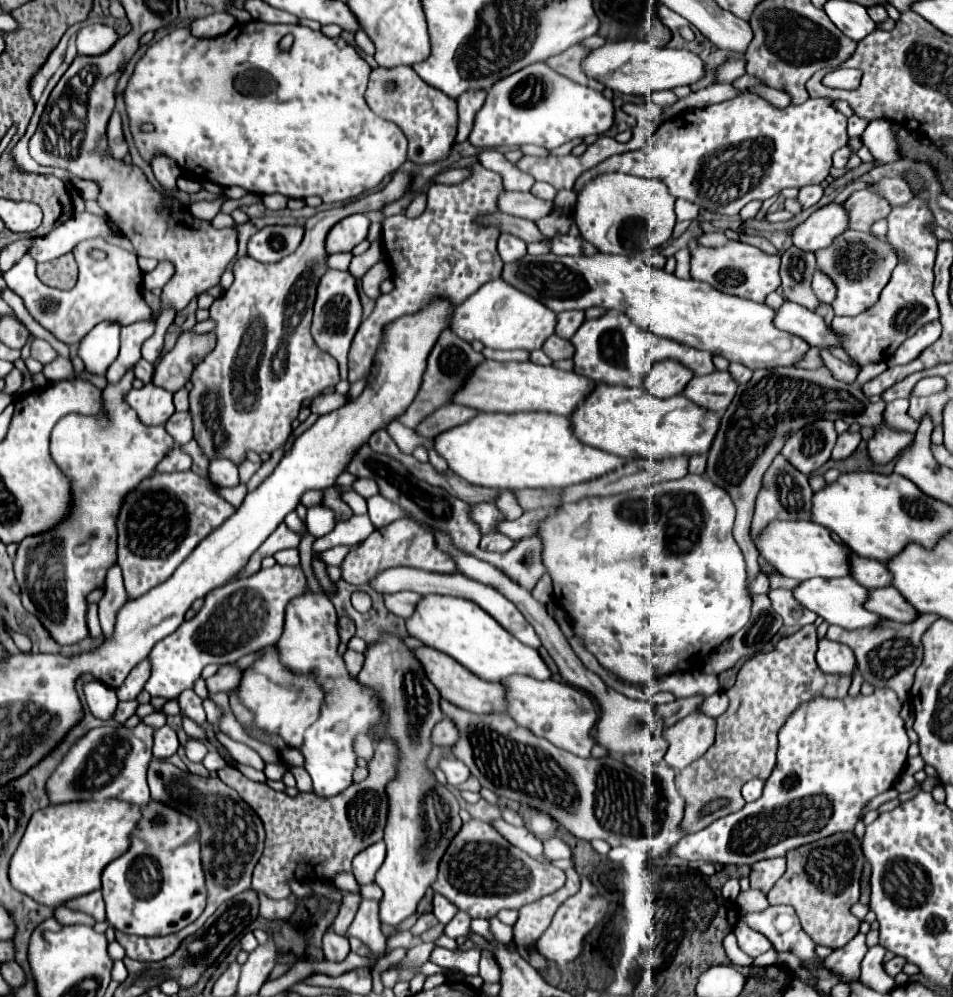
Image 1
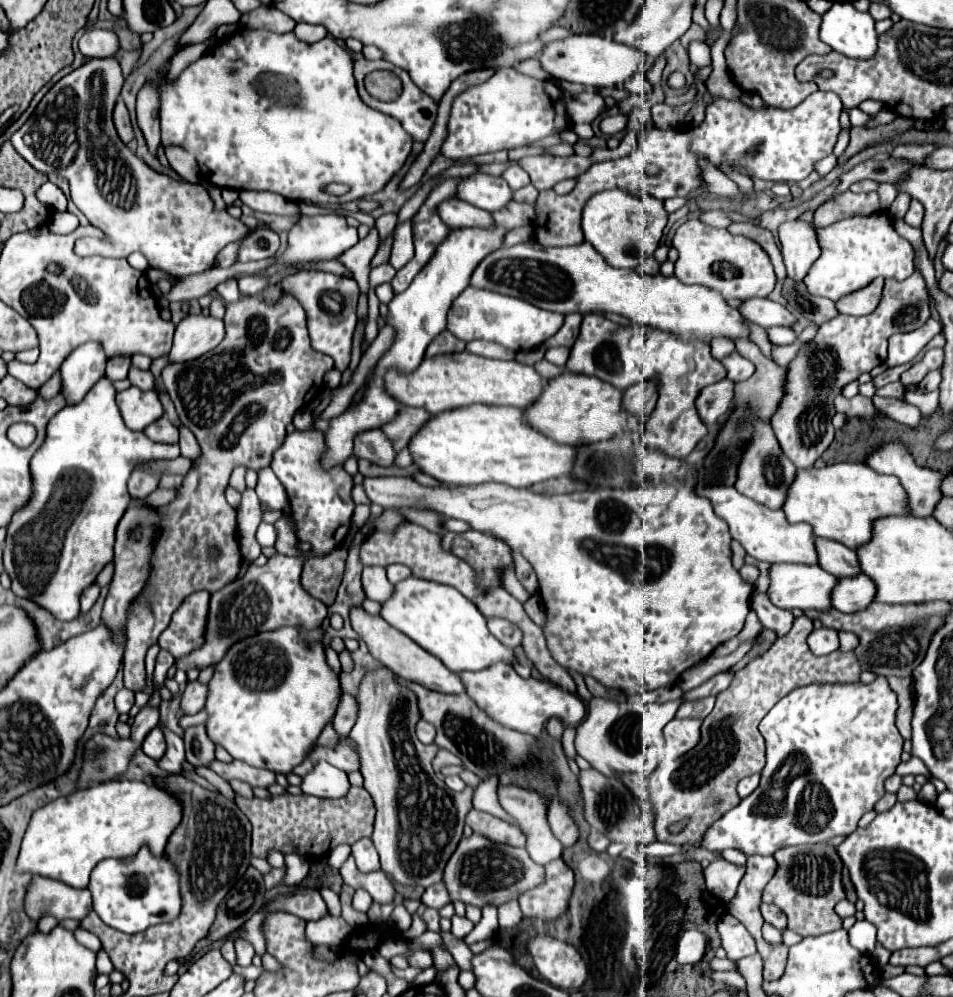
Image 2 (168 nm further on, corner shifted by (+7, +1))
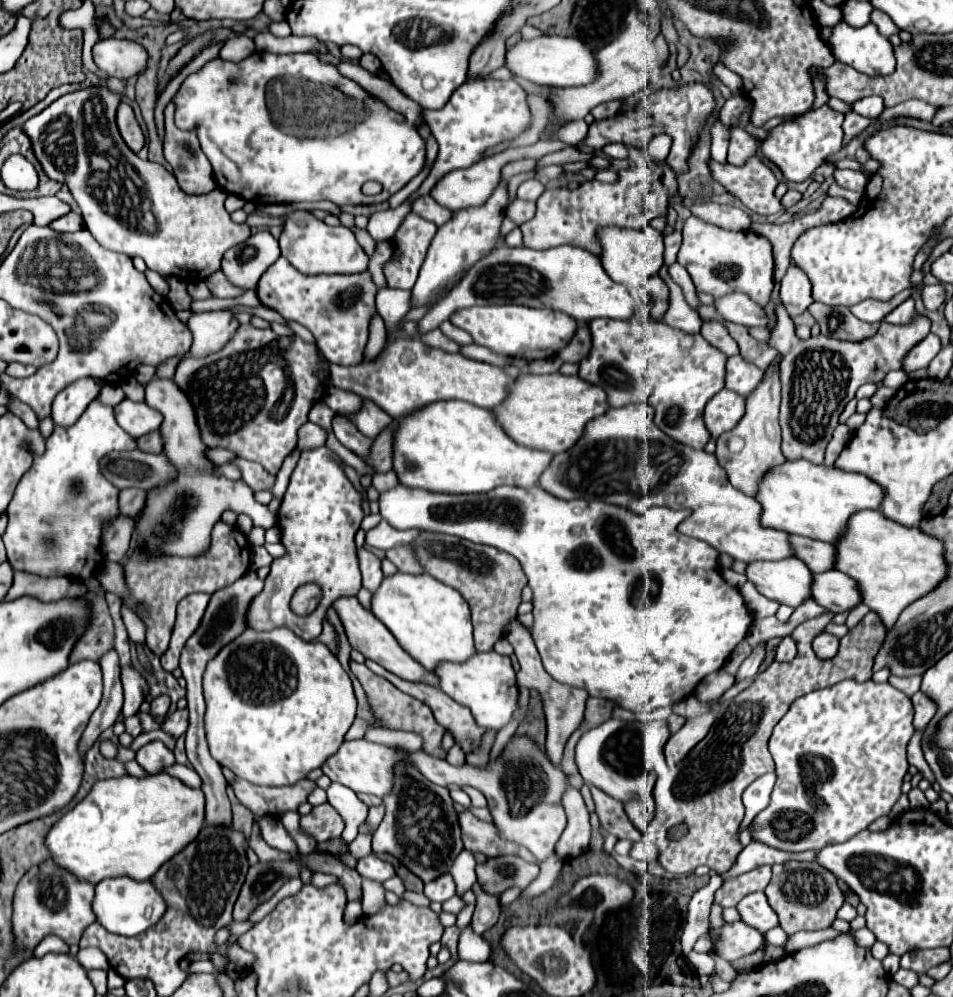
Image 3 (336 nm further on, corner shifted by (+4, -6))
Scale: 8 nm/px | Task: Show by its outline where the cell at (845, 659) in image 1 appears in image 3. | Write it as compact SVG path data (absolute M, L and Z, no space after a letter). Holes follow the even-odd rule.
M820 633L812 641L812 649L820 659L830 659L838 653L838 637L834 637L830 633Z

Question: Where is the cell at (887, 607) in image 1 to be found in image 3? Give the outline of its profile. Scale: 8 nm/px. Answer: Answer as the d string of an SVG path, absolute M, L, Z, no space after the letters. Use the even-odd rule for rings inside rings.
M834 569L824 573L814 573L810 595L826 611L834 613L854 609L858 603L862 603L862 595L858 595L858 585L852 583L850 577Z

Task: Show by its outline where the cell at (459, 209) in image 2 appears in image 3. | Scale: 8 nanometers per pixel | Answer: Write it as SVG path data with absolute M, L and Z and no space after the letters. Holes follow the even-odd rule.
M420 195L412 201L412 213L420 215L422 219L428 219L436 225L446 223L452 217L452 211L448 211L446 207L440 207L430 195Z

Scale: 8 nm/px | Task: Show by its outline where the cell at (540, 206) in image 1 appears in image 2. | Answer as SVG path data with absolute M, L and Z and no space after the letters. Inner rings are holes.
M471 174L459 184L459 198L477 208L495 212L503 210L513 200L513 190L501 177Z

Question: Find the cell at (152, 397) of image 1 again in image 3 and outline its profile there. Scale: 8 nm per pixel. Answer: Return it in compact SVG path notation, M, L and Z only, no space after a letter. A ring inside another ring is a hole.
M130 399L120 401L114 407L114 415L116 415L118 425L126 433L130 433L134 439L156 431L162 423L162 413L148 407L146 403L134 403Z

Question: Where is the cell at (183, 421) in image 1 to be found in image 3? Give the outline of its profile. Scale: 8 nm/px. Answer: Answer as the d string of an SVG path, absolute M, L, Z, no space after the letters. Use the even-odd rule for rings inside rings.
M160 431L142 435L140 439L136 439L136 445L140 451L144 453L160 453L162 451L162 439L160 439Z

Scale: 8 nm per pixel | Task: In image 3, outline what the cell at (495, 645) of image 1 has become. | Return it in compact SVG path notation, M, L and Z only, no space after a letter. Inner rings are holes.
M398 571L396 575L384 577L380 587L372 593L370 611L388 627L400 647L428 671L440 661L462 663L476 653L466 599L458 595L454 587L444 585L428 573L410 575Z

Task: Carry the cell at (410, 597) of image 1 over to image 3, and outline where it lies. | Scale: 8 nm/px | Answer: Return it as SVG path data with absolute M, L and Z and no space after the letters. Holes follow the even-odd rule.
M360 547L358 549L358 561L360 561L360 571L362 571L362 587L376 591L382 583L382 569L380 569L380 559L370 553L368 549Z

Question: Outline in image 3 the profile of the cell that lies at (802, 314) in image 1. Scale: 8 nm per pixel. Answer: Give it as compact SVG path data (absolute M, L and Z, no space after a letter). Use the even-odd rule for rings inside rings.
M730 293L730 295L718 297L714 303L714 309L718 311L720 317L740 323L740 325L746 325L746 327L752 327L752 325L764 327L768 323L764 309L758 307L744 293Z

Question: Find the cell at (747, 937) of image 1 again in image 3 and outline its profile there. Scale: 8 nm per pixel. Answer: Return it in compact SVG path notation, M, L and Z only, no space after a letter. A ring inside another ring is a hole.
M736 921L736 923L724 923L720 927L720 937L716 945L718 957L726 961L740 959L748 953L754 953L764 943L764 935L756 931L754 927Z

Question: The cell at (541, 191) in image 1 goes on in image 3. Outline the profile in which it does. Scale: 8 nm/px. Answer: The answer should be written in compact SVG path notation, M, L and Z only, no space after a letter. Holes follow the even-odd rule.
M514 199L508 209L506 209L506 215L514 221L514 225L522 225L526 221L530 221L536 213L536 203L532 201L520 201L520 199Z

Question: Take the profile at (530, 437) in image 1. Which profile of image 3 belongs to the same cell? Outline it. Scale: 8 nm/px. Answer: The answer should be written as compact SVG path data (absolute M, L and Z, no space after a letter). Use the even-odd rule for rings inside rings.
M430 403L430 407L420 407L406 419L396 419L394 429L394 467L392 471L398 475L400 485L410 489L424 489L432 493L486 493L500 485L516 485L516 487L532 487L538 483L538 475L550 463L552 453L536 451L514 443L496 423L494 415L482 407L474 407L472 403Z

